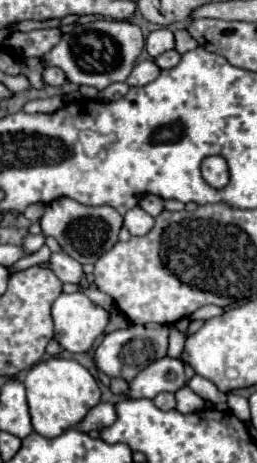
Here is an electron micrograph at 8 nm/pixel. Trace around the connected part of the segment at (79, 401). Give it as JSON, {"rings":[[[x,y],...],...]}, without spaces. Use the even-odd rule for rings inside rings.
{"rings":[[[51,357],[39,361],[27,371],[23,383],[27,389],[27,403],[33,429],[43,437],[57,437],[65,429],[77,427],[85,419],[89,409],[101,403],[101,391],[97,387],[97,381],[85,367],[81,367],[73,359]]]}

